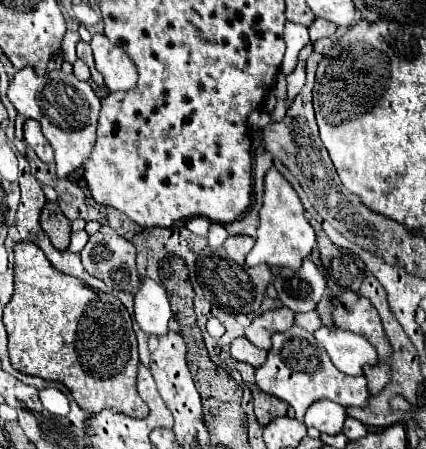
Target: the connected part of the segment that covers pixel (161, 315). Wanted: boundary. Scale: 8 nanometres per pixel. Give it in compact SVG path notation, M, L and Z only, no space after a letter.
M145 278L141 290L135 294L135 320L147 336L165 336L173 312L167 292L157 282Z

